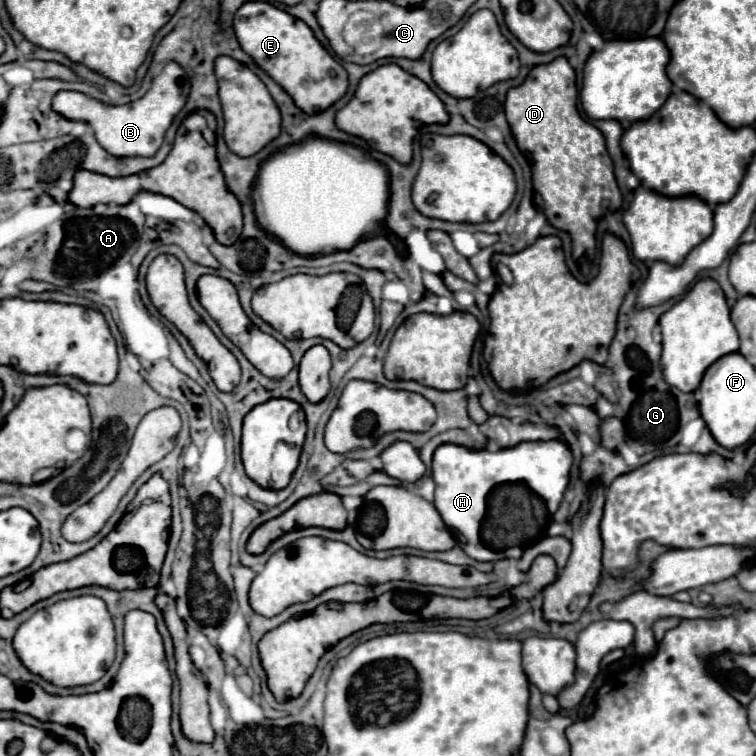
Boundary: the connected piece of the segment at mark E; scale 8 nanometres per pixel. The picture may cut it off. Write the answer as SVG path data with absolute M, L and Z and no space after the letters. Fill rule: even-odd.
M248 1L234 15L234 31L240 47L264 69L268 75L284 87L294 103L306 113L318 113L336 103L348 89L346 69L322 47L312 29L292 17L290 13L274 7L268 1ZM330 71L336 71L332 77Z

